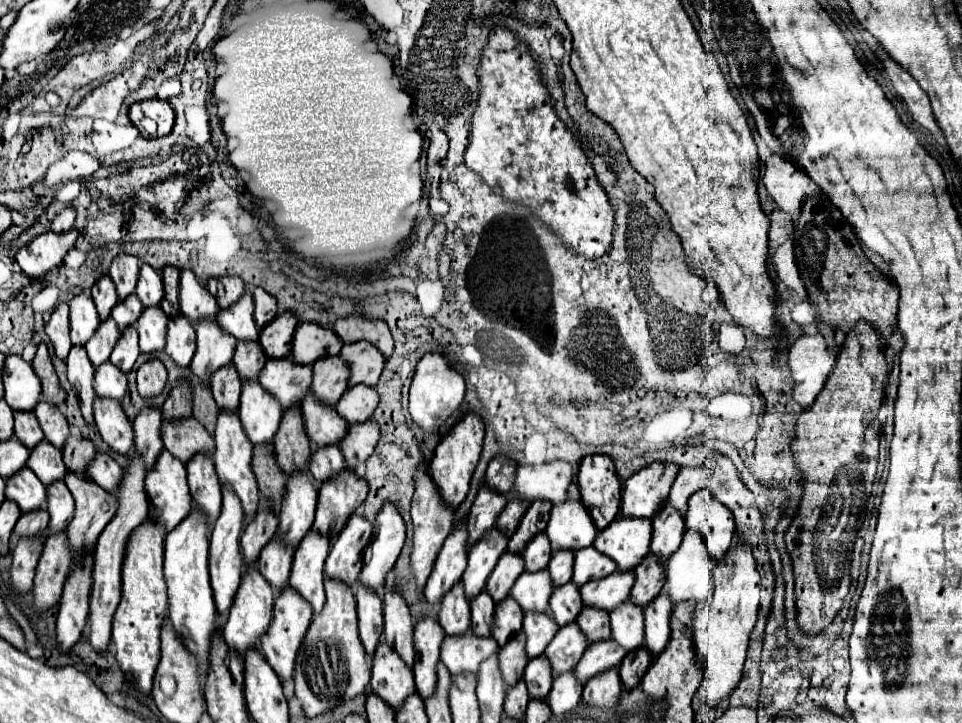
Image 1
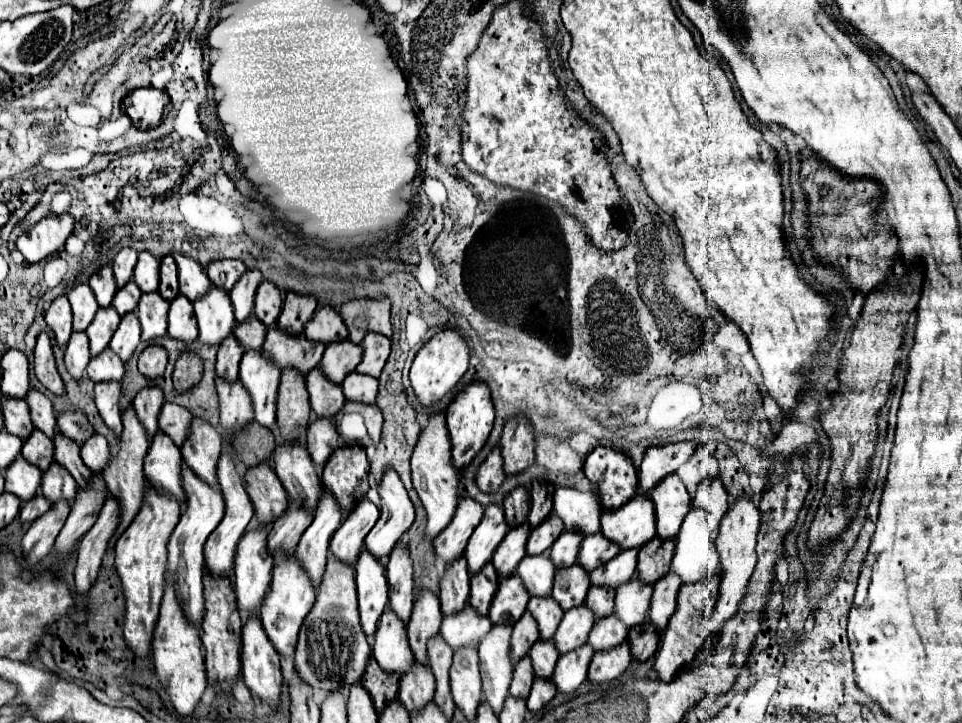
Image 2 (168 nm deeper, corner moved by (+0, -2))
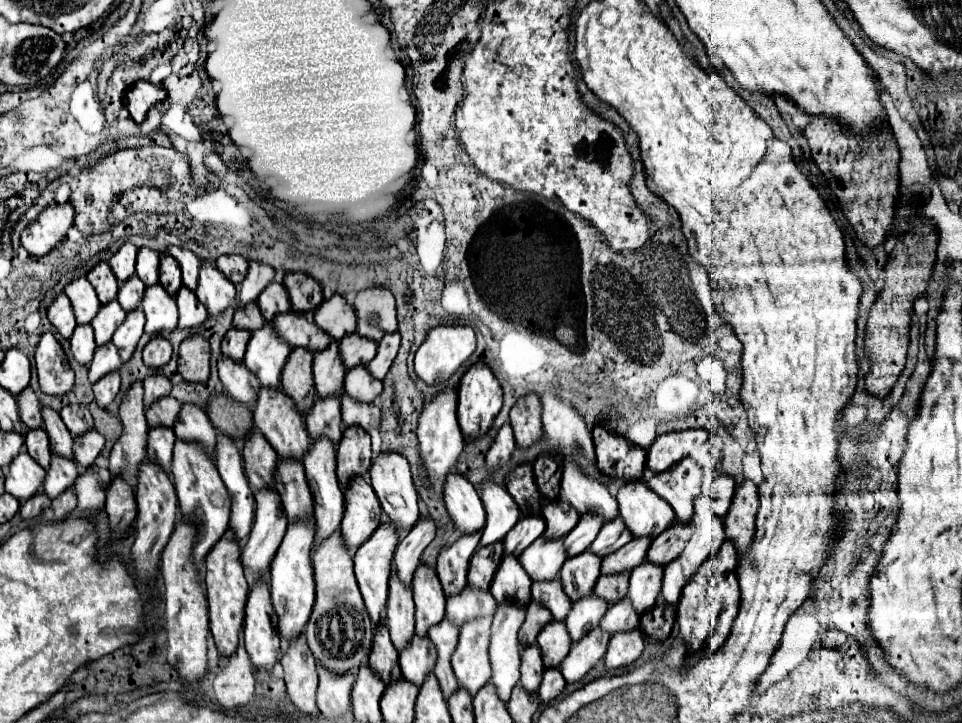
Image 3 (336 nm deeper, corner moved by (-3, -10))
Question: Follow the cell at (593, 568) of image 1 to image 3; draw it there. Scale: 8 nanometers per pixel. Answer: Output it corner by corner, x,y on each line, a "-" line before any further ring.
620,518
616,520
610,520
606,524
602,524
602,530
600,534
596,536
596,540
590,544
590,552
600,556
600,558
606,558
608,554
620,550
624,544
628,544
632,540
632,534
624,528
624,522

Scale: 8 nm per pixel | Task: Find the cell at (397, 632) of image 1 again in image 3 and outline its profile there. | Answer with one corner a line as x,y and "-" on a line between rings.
430,518
418,520
418,524
406,534
406,538
398,544
396,552
394,552
394,566
396,566
396,574
400,578
400,582
404,586
412,586
412,576
420,564
420,556
424,552
424,548
432,542
436,534
436,526

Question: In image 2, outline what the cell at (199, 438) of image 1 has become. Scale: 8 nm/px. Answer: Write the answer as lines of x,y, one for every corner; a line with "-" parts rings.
165,402
161,412
159,412
159,428
173,438
173,442
177,446
181,446
185,442
185,436
189,434
189,426
191,426
191,412
179,404
173,402

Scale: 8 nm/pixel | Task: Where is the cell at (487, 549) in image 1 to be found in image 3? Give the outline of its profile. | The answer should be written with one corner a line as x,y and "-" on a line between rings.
494,482
482,484
482,504
486,508
486,526
482,530
480,548
504,540
504,536
514,528
520,518
520,510
508,490

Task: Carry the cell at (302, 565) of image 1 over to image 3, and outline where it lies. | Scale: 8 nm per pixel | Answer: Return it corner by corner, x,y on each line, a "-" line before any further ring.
320,438
312,442
312,448
308,456
304,456
304,470
306,470
306,480
312,490
314,498
314,520
316,520
316,536
314,536
314,546
320,546
332,532
340,530
342,516
344,516
344,490
340,488
336,480
336,450
328,438

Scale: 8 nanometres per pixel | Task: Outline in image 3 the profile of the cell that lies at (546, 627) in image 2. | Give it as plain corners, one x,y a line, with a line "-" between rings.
552,580
552,582
534,582
532,584
532,600
540,602
544,608
548,608
552,612
552,618
556,622
566,620
572,602
570,598
564,594
560,580

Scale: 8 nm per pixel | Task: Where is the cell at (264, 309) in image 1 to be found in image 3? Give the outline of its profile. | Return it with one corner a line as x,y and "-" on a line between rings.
278,282
268,284
268,288
264,288
264,292
258,296
256,304
258,304
262,316
266,318
266,322
272,322
278,314
284,314
284,312
290,312
292,310
288,292

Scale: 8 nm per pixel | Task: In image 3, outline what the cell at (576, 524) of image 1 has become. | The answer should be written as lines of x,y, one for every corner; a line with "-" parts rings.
572,462
564,466
560,482
560,500
572,504
572,508
576,508
580,516
592,512
596,516
602,516
604,522
614,520
618,516
616,498
608,494
608,488
602,482
584,476

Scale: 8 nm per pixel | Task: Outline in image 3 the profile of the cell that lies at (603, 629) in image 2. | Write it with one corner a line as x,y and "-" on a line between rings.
624,598
618,604
612,604
608,608
604,618
600,620
600,628
604,628
604,632
614,636
616,632
632,632
634,628
638,628
638,622
640,622
640,616
632,608
630,600

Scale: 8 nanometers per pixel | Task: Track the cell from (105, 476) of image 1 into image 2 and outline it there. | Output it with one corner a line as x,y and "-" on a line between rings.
95,434
85,444
81,444
81,460
91,472
101,472
109,462
109,446
105,436

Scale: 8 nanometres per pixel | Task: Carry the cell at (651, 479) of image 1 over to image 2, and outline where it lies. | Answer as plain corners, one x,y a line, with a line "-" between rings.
677,442
647,448
639,468
639,492
649,492
667,474
673,474
697,448
697,442

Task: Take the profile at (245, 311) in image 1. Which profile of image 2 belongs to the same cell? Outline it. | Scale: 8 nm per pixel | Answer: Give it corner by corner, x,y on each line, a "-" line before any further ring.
247,270
231,290
231,302
235,308
235,320
243,322
253,314
253,304
255,304
255,292
257,286
261,284
263,274
259,270

